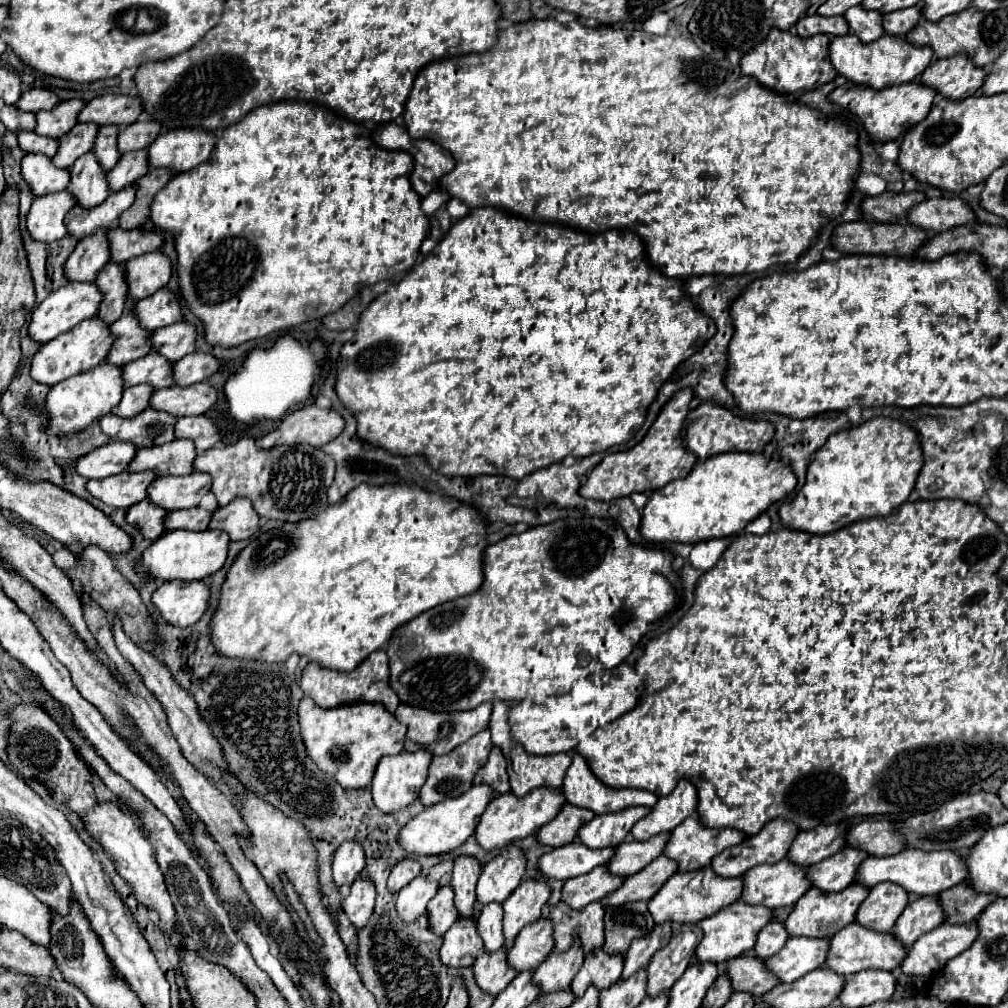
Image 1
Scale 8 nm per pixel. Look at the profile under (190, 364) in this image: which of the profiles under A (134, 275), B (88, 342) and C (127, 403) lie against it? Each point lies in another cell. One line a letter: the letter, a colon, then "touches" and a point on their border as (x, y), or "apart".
A: apart
B: apart
C: apart

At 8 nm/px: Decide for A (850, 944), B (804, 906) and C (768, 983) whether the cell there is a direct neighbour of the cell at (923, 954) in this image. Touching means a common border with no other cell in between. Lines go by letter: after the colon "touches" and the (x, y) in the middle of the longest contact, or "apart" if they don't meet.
A: touches (905, 958)
B: apart
C: apart

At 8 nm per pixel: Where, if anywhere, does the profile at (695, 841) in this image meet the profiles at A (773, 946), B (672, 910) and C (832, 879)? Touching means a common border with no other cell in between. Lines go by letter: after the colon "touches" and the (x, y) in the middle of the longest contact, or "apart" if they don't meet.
A: apart
B: touches (685, 871)
C: apart

